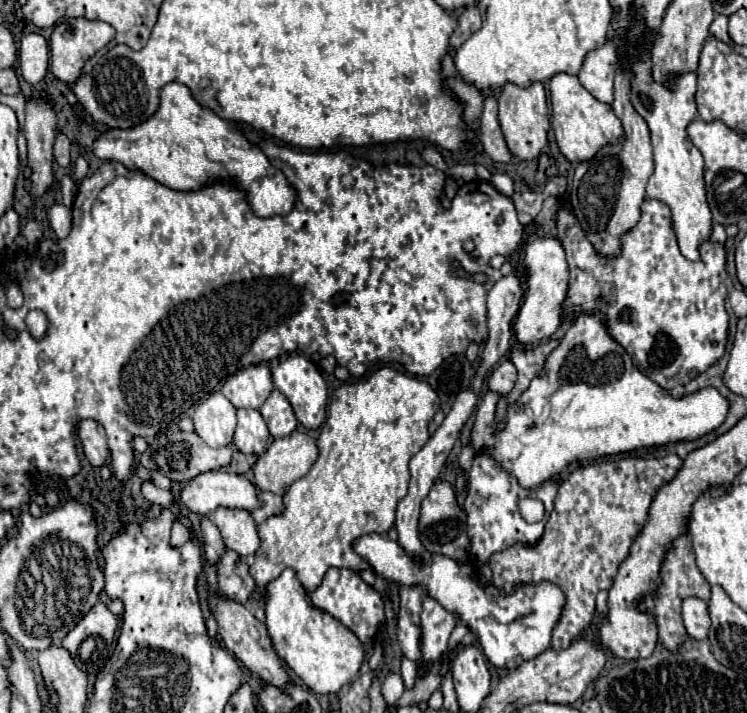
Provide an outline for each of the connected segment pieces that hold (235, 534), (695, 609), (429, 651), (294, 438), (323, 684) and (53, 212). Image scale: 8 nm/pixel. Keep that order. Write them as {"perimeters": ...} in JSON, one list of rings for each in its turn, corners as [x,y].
{"perimeters":[[[[217,509],[213,513],[213,523],[221,531],[227,549],[239,555],[253,555],[259,549],[259,535],[253,517],[245,509]]],[[[687,597],[683,601],[683,621],[685,629],[693,639],[707,639],[711,629],[711,617],[707,611],[707,603],[697,597]]],[[[431,597],[423,599],[421,649],[423,649],[423,659],[427,663],[441,659],[441,655],[447,651],[447,641],[455,625],[457,625],[457,617],[453,613],[449,613]]],[[[293,431],[291,435],[287,437],[281,437],[281,439],[275,439],[269,449],[257,457],[255,465],[253,465],[253,471],[251,471],[251,481],[261,489],[261,491],[273,491],[277,495],[285,495],[287,493],[287,487],[301,479],[309,469],[311,465],[315,463],[319,455],[319,449],[317,449],[317,441],[307,435],[307,433],[299,433],[299,431]]],[[[285,569],[277,579],[267,583],[263,603],[265,625],[275,651],[313,693],[335,695],[357,677],[365,657],[363,645],[343,623],[309,603],[309,595],[293,569]]],[[[55,203],[49,209],[49,221],[59,239],[65,239],[71,231],[71,209],[63,203]]]]}

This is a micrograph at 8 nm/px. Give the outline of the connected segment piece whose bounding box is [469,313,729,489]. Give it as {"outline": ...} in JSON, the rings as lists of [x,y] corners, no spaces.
{"outline":[[[595,313],[577,315],[559,347],[547,357],[543,369],[545,375],[535,377],[531,385],[519,395],[519,399],[507,405],[503,427],[499,427],[495,419],[495,407],[501,395],[487,391],[477,405],[475,425],[469,439],[469,445],[477,453],[487,453],[525,489],[539,489],[545,481],[561,475],[571,463],[581,459],[597,459],[603,455],[627,453],[641,447],[699,439],[715,431],[725,421],[729,411],[729,399],[715,391],[715,387],[701,387],[693,393],[685,393],[683,397],[673,397],[669,389],[663,389],[651,381],[647,375],[633,367],[631,357],[607,335],[601,315]]]}

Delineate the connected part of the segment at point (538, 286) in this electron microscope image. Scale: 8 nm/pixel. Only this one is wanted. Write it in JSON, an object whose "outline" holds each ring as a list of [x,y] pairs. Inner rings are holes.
{"outline":[[[555,237],[535,239],[525,251],[525,273],[527,273],[527,281],[525,281],[527,293],[525,293],[525,301],[519,307],[517,319],[513,323],[515,339],[523,345],[549,339],[561,323],[563,301],[567,295],[567,281],[569,281],[569,267],[561,243]]]}

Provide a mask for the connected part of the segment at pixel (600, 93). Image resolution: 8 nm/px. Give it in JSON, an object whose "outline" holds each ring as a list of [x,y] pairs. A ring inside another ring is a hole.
{"outline":[[[615,39],[607,41],[597,51],[587,53],[585,63],[579,71],[581,85],[599,101],[613,103],[613,75],[617,65]]]}

